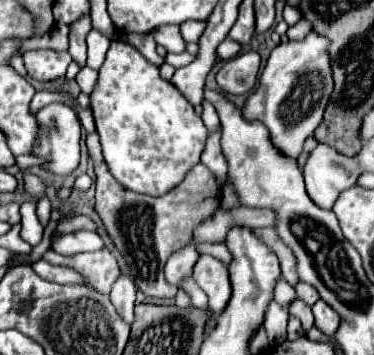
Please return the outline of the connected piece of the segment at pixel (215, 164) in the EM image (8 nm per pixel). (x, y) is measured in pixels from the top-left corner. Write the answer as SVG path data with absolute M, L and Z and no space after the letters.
M219 129L213 131L213 133L209 133L207 143L205 143L205 149L201 153L201 163L205 167L209 167L211 173L219 175L219 183L225 183L225 179L227 179L227 159L221 153L219 137L221 137L221 131Z

